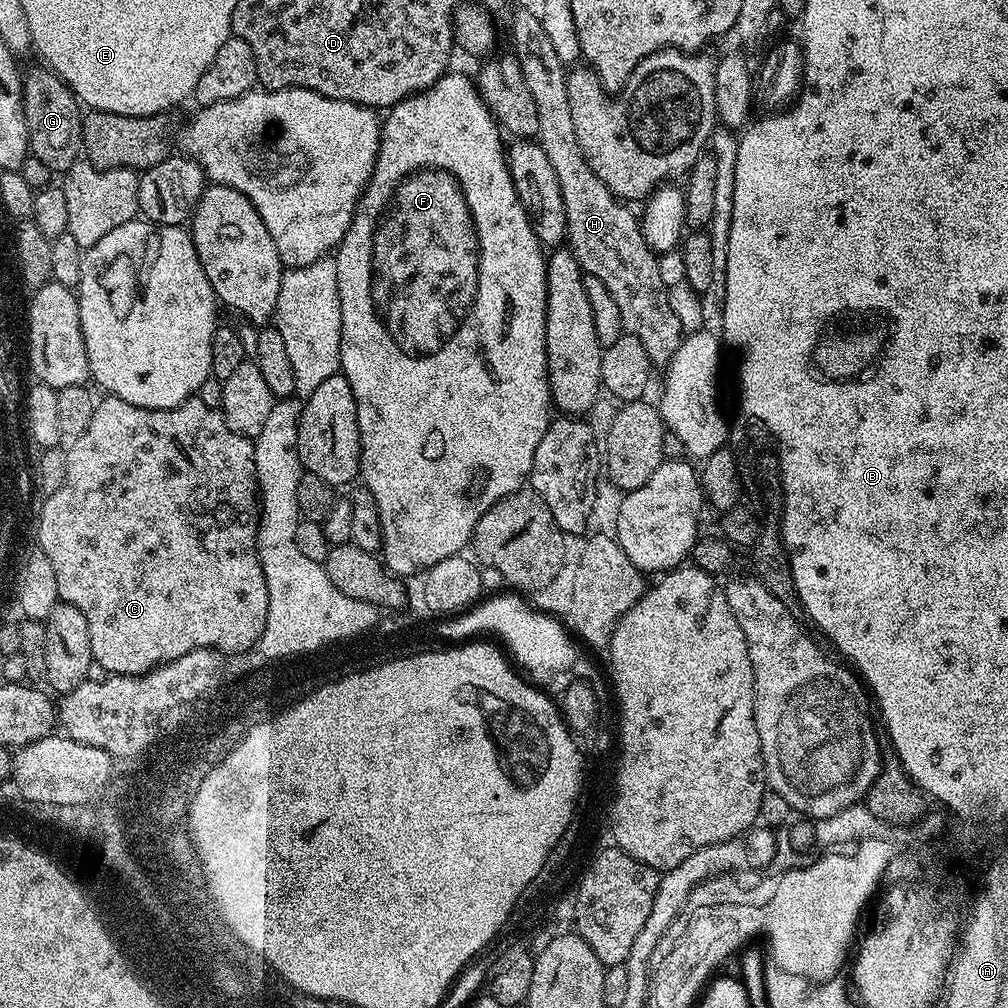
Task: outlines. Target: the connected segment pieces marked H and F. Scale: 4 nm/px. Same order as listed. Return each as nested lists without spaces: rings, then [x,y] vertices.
[[[520,8],[512,16],[512,48],[515,53],[518,66],[522,66],[522,78],[526,78],[526,86],[530,90],[530,98],[534,98],[534,107],[538,110],[539,120],[539,137],[538,143],[542,150],[546,150],[546,158],[550,158],[550,166],[554,166],[554,178],[558,178],[558,186],[562,194],[562,202],[564,203],[564,213],[566,214],[566,222],[568,230],[566,233],[567,243],[576,254],[576,260],[580,263],[587,275],[598,278],[602,282],[602,286],[606,286],[606,290],[610,290],[610,298],[614,298],[614,302],[618,305],[618,310],[622,310],[622,326],[625,333],[634,335],[645,347],[646,354],[649,356],[653,365],[667,366],[674,358],[675,351],[685,340],[686,333],[682,322],[678,322],[678,314],[674,314],[674,306],[670,306],[670,298],[668,297],[669,285],[664,284],[664,272],[660,269],[657,253],[653,252],[652,247],[646,242],[644,231],[640,229],[640,220],[631,212],[627,203],[621,202],[614,193],[602,182],[602,178],[598,178],[598,174],[594,174],[594,170],[590,170],[590,166],[586,162],[586,158],[582,154],[582,150],[578,146],[578,134],[574,134],[574,118],[570,118],[570,94],[568,93],[568,73],[566,62],[562,58],[558,58],[558,54],[554,50],[554,46],[550,43],[550,34],[546,34],[546,30],[540,25],[539,15],[527,12],[526,9]]]
[[[455,70],[449,71],[425,92],[418,92],[398,102],[383,117],[376,169],[372,171],[364,190],[362,206],[357,208],[350,222],[350,230],[346,230],[339,248],[334,252],[338,266],[338,298],[342,306],[340,372],[350,382],[350,390],[356,399],[360,431],[359,479],[363,487],[374,494],[374,502],[378,502],[384,567],[393,576],[401,578],[409,578],[415,572],[423,574],[442,562],[442,558],[461,555],[469,547],[482,514],[529,483],[534,450],[538,450],[538,442],[542,442],[542,434],[546,434],[550,419],[548,408],[553,407],[548,389],[546,358],[546,252],[539,238],[532,233],[532,223],[528,221],[526,210],[514,190],[506,144],[500,141],[500,136],[502,129],[486,106],[471,75],[463,76]]]

